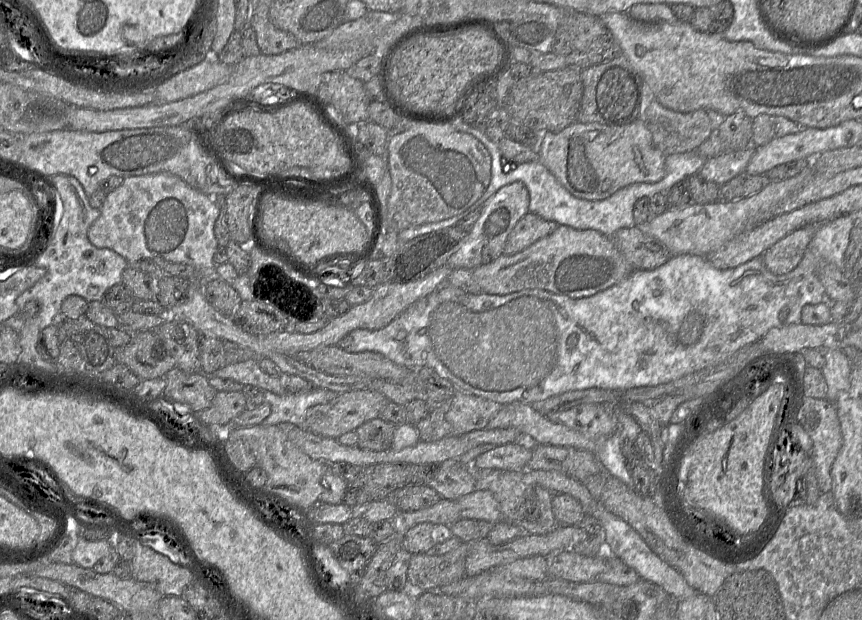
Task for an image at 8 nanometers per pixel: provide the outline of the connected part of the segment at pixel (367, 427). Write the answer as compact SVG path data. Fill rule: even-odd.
M378 416L361 426L355 432L358 435L357 446L371 451L384 451L391 448L396 426Z

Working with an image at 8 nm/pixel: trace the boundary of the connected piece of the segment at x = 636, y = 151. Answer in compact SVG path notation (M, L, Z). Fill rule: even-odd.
M638 118L630 124L611 127L597 123L575 122L560 132L546 132L538 140L539 161L574 197L598 201L636 183L655 183L665 176L666 156L655 146L652 134Z

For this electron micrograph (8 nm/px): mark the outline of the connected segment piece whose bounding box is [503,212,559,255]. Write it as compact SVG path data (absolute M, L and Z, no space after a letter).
M528 212L510 232L503 248L503 255L513 255L526 249L552 234L558 226L555 222Z

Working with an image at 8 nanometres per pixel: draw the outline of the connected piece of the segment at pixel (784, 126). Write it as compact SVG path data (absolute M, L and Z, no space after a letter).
M762 114L753 118L752 122L752 145L754 148L765 145L775 138L802 130L802 127L796 122L777 115Z

